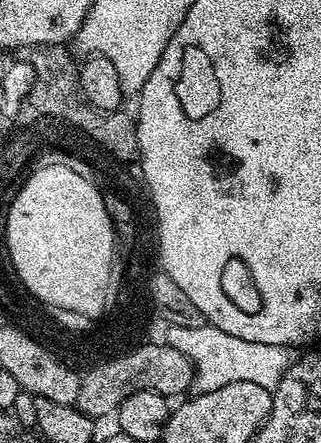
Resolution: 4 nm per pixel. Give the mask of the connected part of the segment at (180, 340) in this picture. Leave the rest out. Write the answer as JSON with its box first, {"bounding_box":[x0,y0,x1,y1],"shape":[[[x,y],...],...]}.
{"bounding_box":[166,322,290,393],"shape":[[[207,322],[201,328],[178,326],[169,327],[167,331],[166,343],[174,350],[181,351],[192,364],[197,393],[218,390],[218,386],[230,386],[230,382],[258,382],[258,386],[275,390],[290,363],[289,349],[285,346],[246,342],[246,338],[234,338],[234,334],[226,334]]]}

